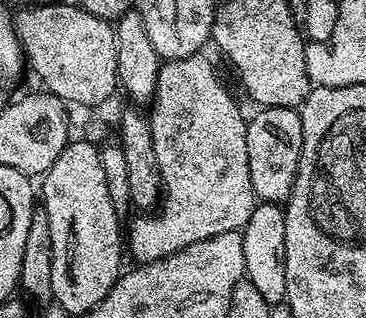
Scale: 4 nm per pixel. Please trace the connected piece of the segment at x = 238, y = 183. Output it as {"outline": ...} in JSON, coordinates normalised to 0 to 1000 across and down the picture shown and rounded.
{"outline":[[[541,164],[508,182],[467,182],[443,192],[440,223],[429,233],[429,274],[418,292],[418,318],[413,324],[418,349],[404,349],[402,368],[418,450],[423,453],[423,503],[434,503],[434,528],[440,531],[445,632],[426,667],[396,667],[388,686],[369,689],[355,711],[350,701],[347,799],[350,808],[355,799],[366,811],[361,818],[366,827],[432,824],[440,811],[464,811],[467,802],[511,783],[522,767],[552,761],[577,742],[598,742],[609,730],[631,730],[634,723],[667,726],[675,692],[686,692],[686,667],[697,645],[697,613],[686,591],[686,528],[675,528],[675,371],[672,362],[658,362],[658,346],[648,336],[645,314],[626,299],[626,283],[604,261],[604,245],[593,236],[590,214],[557,182],[560,176],[557,167]]]}

